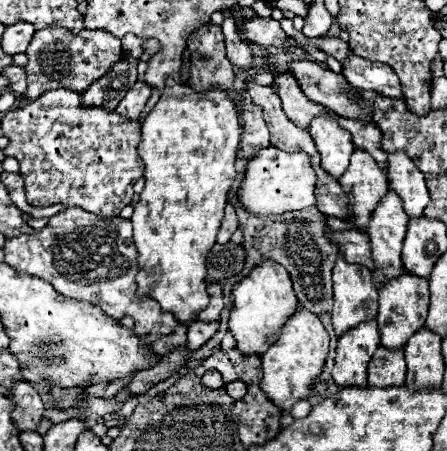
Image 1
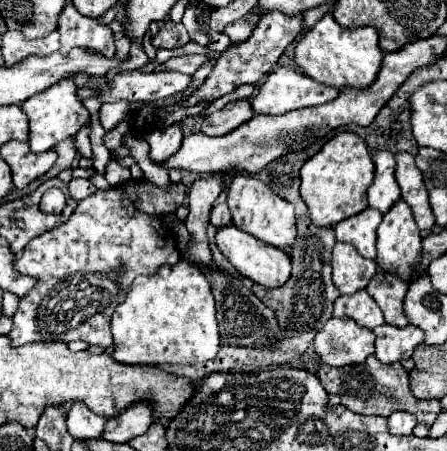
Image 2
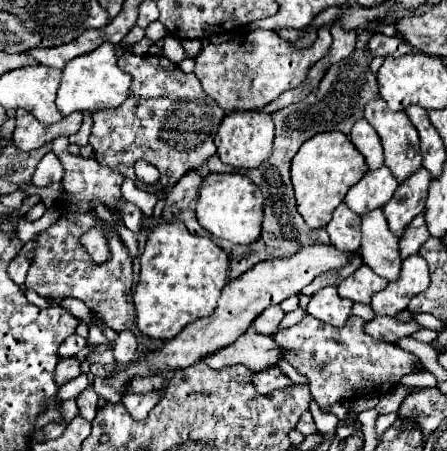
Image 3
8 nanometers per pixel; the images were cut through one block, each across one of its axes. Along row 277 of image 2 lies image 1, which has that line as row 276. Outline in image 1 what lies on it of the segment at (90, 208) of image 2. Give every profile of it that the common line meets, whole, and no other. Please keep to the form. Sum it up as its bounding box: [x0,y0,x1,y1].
[2,206,178,346]

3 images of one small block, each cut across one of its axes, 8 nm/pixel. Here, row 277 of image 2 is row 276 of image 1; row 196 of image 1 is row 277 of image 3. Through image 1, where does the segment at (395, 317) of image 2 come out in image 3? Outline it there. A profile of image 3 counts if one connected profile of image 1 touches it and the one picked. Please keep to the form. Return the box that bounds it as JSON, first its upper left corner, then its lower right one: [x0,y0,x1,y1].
[360,208,402,282]

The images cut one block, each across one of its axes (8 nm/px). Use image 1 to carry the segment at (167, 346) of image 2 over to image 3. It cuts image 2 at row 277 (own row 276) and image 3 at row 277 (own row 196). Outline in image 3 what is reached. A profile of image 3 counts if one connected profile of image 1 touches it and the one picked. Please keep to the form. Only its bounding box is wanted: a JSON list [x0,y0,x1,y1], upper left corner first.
[134,222,228,340]

